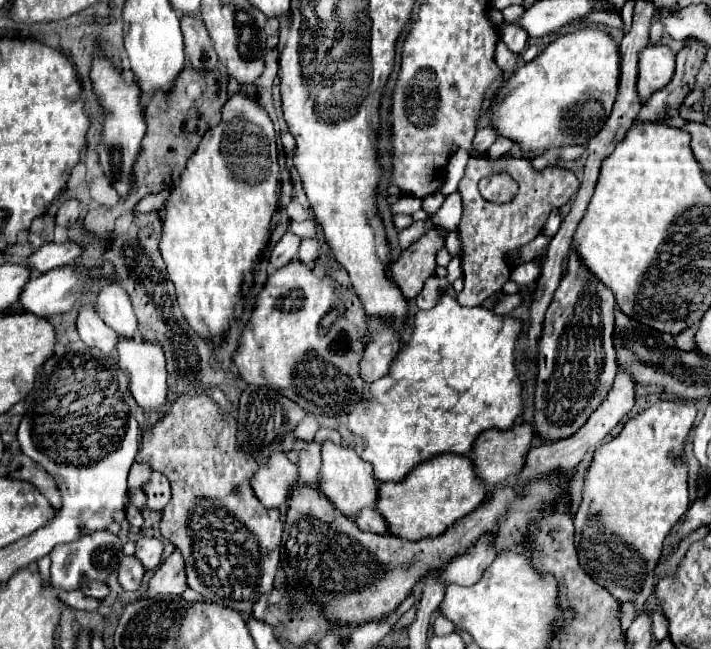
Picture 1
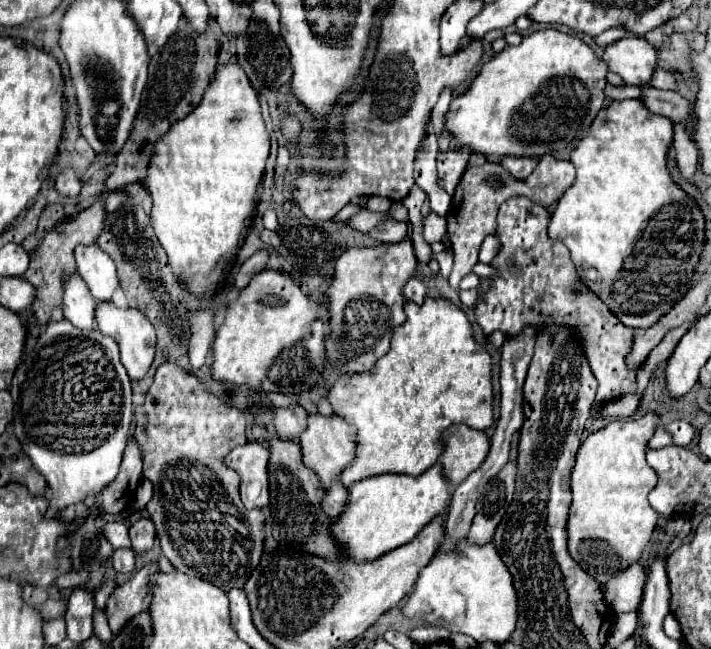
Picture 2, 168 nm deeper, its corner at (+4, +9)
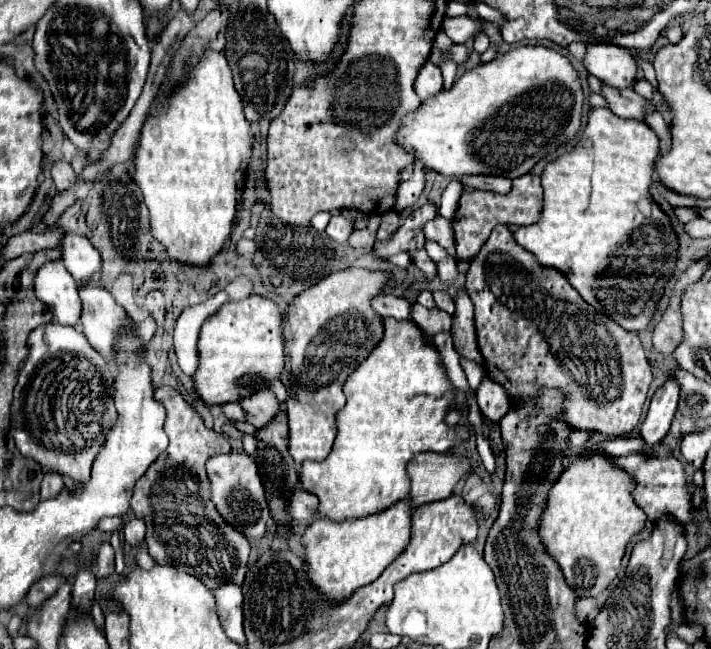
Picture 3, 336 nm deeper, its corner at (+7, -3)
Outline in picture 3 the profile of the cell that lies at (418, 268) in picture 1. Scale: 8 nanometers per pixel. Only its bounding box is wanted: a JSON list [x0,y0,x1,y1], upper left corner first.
[286,268,388,464]

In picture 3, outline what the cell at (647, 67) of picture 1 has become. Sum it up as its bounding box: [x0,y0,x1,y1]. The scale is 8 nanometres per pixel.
[584,44,636,88]

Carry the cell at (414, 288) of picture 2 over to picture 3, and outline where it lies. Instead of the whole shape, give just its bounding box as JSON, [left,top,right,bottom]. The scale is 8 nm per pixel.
[372,294,410,318]

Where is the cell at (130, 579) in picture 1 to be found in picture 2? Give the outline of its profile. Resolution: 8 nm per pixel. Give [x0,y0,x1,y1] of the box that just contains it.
[113,548,135,574]

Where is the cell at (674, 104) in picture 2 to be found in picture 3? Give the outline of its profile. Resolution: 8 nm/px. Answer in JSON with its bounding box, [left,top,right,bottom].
[602,84,652,118]

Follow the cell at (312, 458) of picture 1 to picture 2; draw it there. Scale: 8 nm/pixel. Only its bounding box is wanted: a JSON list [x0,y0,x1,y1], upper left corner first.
[275,406,307,442]

